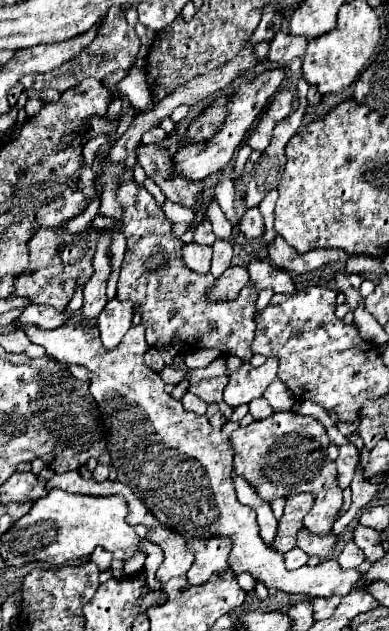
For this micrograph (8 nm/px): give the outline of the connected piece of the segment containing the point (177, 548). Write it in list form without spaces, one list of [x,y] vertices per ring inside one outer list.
[[[156,526],[148,532],[146,538],[164,550],[164,562],[156,572],[158,580],[168,582],[175,576],[186,575],[194,562],[194,556],[186,546],[184,536],[176,534],[174,530],[168,530],[166,526]]]

